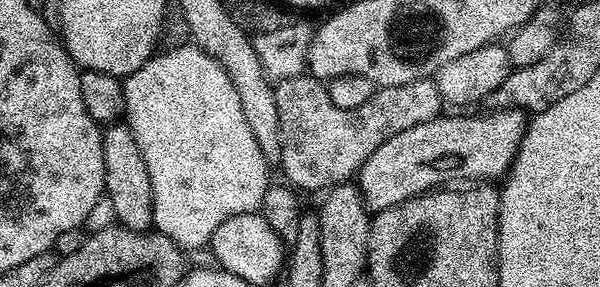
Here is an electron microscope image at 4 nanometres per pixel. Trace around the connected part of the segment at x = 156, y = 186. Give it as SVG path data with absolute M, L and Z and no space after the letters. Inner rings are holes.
M191 44L188 45L182 46L181 49L172 49L169 53L157 52L148 58L145 65L138 67L138 71L134 71L122 81L126 124L134 135L138 151L146 163L146 171L150 175L150 187L154 199L152 223L155 232L169 237L182 251L196 249L199 245L207 246L212 240L214 231L218 231L218 227L222 227L222 223L226 223L226 219L230 219L234 215L257 212L270 184L270 178L268 178L270 163L262 155L262 151L258 147L258 139L254 139L254 131L250 131L250 127L246 123L246 115L242 115L242 107L238 99L238 91L234 91L234 83L228 78L224 68L209 53L204 53Z

